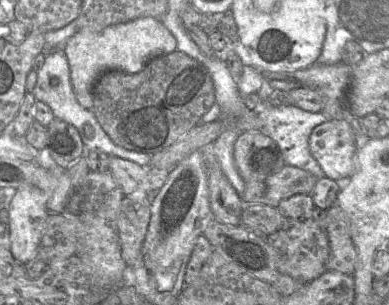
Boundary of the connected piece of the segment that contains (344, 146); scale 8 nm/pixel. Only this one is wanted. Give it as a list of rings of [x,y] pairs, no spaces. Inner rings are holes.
[[[346,119],[328,120],[316,126],[309,137],[309,149],[324,175],[332,180],[350,178],[356,170],[359,147]]]

